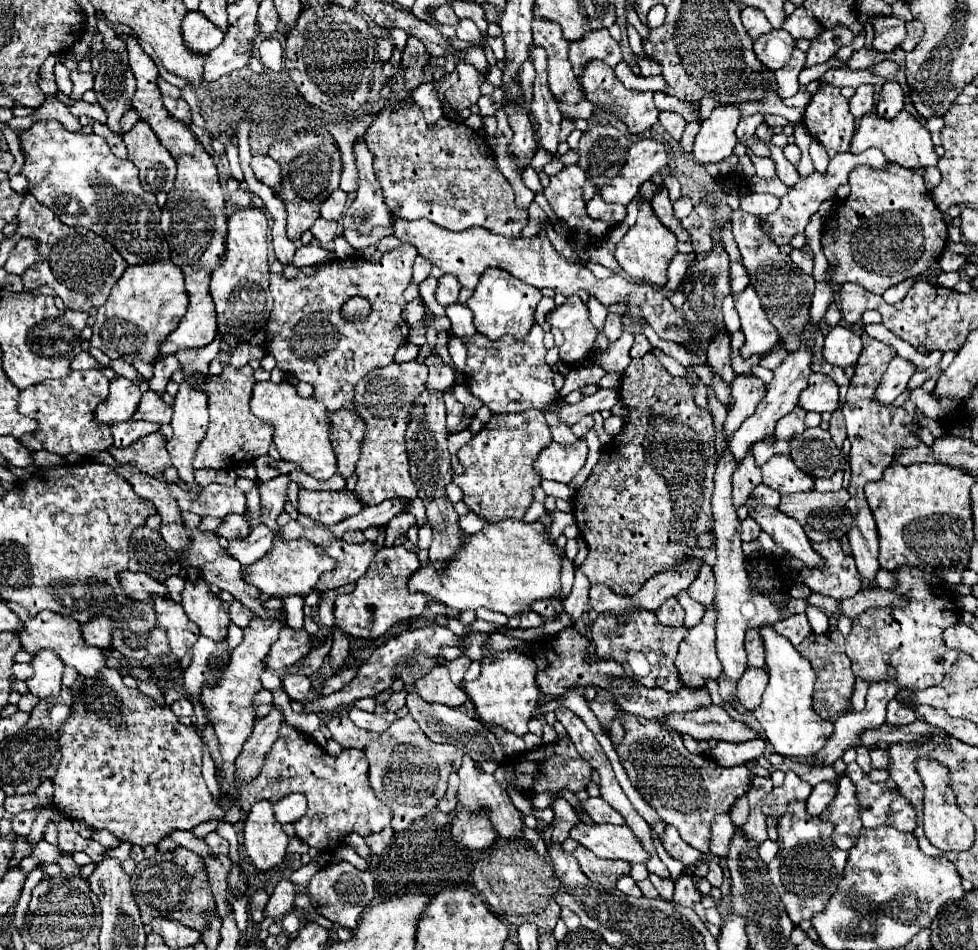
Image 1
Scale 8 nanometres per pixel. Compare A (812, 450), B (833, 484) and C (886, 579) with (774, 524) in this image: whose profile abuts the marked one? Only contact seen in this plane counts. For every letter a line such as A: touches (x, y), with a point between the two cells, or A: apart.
A: apart
B: apart
C: apart

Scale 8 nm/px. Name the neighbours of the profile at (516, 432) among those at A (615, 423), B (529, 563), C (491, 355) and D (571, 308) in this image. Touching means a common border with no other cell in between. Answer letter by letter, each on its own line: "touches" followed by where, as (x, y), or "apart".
A: apart
B: touches (506, 518)
C: touches (518, 412)
D: apart

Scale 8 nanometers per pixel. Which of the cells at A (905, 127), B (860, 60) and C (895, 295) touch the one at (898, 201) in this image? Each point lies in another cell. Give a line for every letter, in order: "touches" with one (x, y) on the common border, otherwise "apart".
A: touches (906, 167)
B: apart
C: touches (901, 282)

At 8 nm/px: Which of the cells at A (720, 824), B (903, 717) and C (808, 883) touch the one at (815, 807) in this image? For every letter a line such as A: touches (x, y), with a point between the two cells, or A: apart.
A: apart
B: apart
C: touches (808, 813)

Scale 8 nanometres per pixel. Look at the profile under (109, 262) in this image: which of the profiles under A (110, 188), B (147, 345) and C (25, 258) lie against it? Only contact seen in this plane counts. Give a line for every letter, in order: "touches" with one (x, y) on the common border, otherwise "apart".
A: touches (80, 226)
B: touches (112, 287)
C: touches (37, 249)

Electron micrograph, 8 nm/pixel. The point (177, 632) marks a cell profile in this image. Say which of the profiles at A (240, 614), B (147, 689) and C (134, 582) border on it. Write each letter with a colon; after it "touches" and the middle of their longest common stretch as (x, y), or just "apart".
A: apart
B: apart
C: touches (158, 595)

